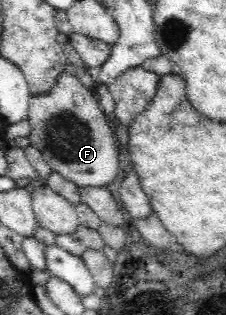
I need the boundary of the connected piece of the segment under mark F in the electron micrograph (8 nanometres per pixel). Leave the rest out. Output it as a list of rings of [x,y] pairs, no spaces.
[[[64,71],[46,94],[31,98],[27,112],[31,145],[42,153],[54,172],[73,182],[79,189],[106,187],[121,174],[118,171],[118,141],[113,124],[106,120],[106,116],[94,90],[84,87],[78,77]]]

